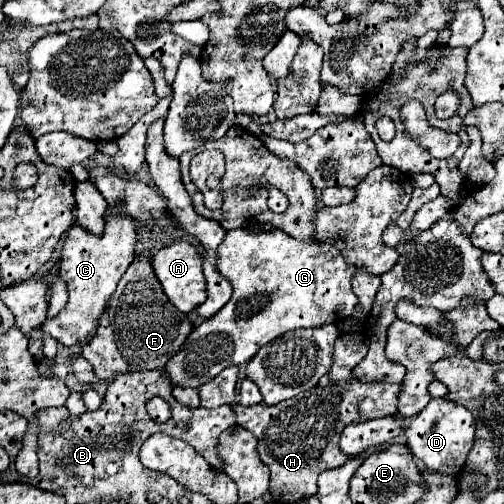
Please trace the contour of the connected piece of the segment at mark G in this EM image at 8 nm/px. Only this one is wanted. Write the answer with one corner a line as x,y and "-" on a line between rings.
244,228
228,230
222,244
218,246
218,270
222,272
224,278
230,280
234,290
232,298
216,316
206,318
202,324
198,324
190,332
188,342
184,342
180,350
166,362
164,372
170,378
172,386
200,388
202,384
218,376
224,368
232,364
240,366
250,362
264,344
282,336
284,332
296,330
296,328
338,324
350,318
358,306
358,298
354,296
350,286
356,266
346,264
342,254
332,244
300,242
284,234
282,230
272,230
262,234
250,234

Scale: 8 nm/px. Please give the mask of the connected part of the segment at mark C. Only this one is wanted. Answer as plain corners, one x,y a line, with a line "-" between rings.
108,208
104,220
106,220
106,232
102,236
96,236
86,228
74,224
64,238
58,274
66,282
70,298
66,308
56,318
44,320
42,324
42,330
64,346
82,344
94,334
94,328
98,326
98,318
106,308
106,302
110,300
118,280
122,278
122,274
136,256
138,240
136,240
134,218
130,220
130,216
122,208

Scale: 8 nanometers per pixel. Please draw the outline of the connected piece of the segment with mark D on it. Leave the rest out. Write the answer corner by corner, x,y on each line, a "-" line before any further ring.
434,398
410,420
410,426
406,428
406,444
410,452
432,472
458,476
464,468
470,448
474,446
474,416
462,404
446,398

